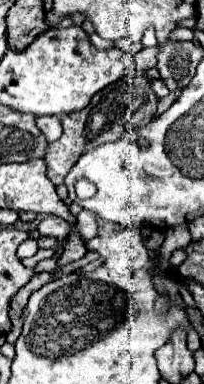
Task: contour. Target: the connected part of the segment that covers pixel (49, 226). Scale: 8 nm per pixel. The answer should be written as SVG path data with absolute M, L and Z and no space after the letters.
M46 216L38 224L38 232L42 236L54 236L54 238L64 238L70 232L70 224L58 216Z

